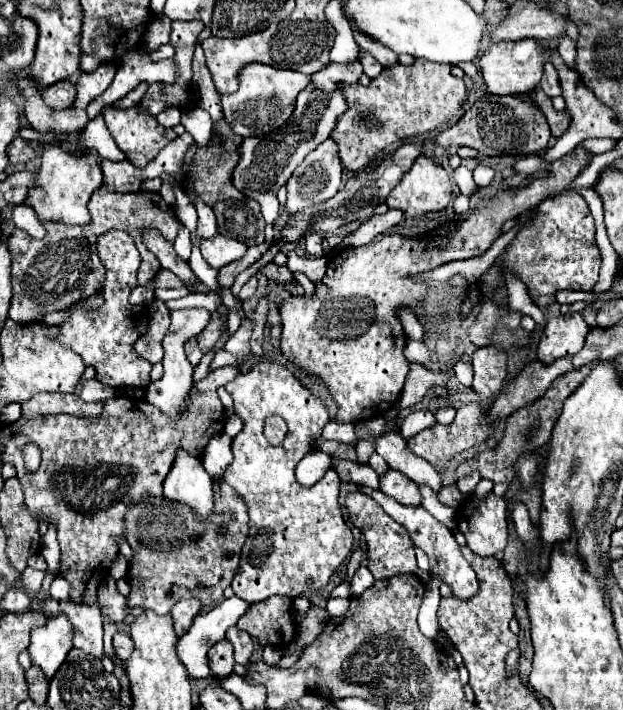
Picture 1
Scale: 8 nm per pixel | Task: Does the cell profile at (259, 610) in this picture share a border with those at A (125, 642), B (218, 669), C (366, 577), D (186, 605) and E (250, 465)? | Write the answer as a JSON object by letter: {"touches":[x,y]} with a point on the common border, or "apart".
{"A":"apart","B":"apart","C":"apart","D":"apart","E":{"touches":[271,596]}}

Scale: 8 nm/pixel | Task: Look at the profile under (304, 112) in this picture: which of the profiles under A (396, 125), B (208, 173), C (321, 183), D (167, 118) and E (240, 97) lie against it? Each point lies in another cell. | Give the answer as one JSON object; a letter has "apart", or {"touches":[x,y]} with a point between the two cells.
{"A":{"touches":[345,104]},"B":{"touches":[233,170]},"C":{"touches":[304,158]},"D":"apart","E":{"touches":[295,102]}}

